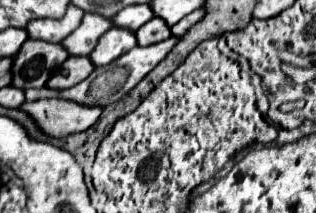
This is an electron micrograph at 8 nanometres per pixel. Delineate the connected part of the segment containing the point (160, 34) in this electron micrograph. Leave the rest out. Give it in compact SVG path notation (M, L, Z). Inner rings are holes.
M153 18L147 24L143 24L139 30L135 30L135 38L139 46L151 46L171 38L171 30L167 28L167 24L163 24L163 20Z

